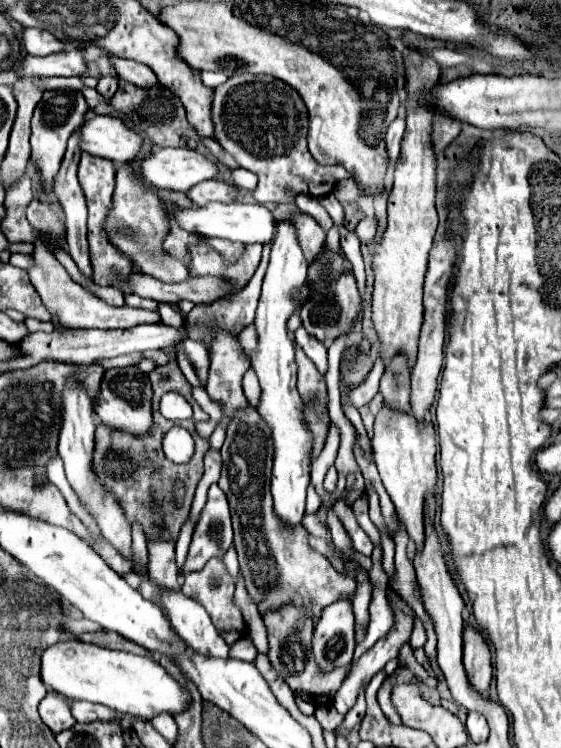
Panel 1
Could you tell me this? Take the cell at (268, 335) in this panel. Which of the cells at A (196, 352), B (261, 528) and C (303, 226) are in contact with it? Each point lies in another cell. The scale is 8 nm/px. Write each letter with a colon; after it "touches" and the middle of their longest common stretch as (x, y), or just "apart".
A: apart
B: touches (271, 474)
C: touches (298, 242)

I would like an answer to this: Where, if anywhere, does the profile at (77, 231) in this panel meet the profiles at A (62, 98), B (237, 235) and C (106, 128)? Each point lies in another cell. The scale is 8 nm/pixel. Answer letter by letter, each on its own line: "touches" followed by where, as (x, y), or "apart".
A: touches (62, 158)
B: apart
C: touches (79, 141)

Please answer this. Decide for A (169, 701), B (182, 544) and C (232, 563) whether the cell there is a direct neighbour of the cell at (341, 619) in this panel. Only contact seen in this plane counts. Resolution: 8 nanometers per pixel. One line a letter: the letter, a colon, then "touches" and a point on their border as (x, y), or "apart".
A: apart
B: apart
C: apart

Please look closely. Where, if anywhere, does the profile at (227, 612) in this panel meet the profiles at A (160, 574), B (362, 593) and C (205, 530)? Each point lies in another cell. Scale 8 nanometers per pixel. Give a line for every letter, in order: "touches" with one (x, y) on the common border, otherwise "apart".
A: touches (181, 584)
B: apart
C: touches (195, 570)

